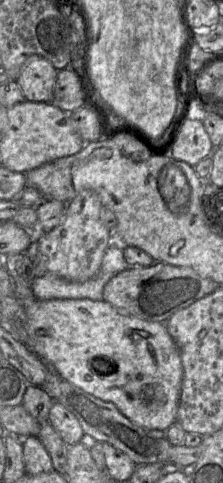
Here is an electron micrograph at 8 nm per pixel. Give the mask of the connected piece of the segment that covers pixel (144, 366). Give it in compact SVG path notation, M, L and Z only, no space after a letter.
M54 299L36 300L25 306L33 353L44 358L71 384L114 404L133 424L145 430L166 431L176 423L181 393L183 366L180 351L165 323L144 320L120 313L104 300Z

